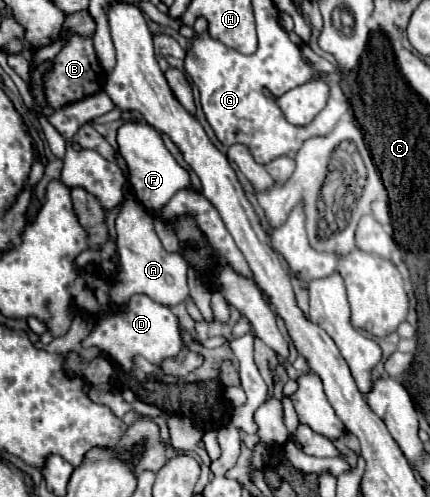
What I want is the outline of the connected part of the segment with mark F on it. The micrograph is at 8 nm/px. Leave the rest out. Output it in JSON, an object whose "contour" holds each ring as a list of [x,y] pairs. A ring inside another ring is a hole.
{"contour":[[[127,122],[119,128],[117,134],[117,144],[121,156],[129,164],[131,172],[131,188],[135,192],[135,198],[151,212],[159,212],[181,188],[187,188],[191,178],[187,170],[175,160],[175,156],[165,148],[161,136],[151,128],[149,124],[139,124],[139,122]]]}

